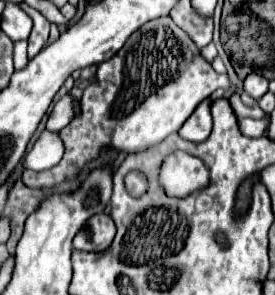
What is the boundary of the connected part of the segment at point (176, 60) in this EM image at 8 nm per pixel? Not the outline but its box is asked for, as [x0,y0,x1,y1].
[21,16,227,188]

